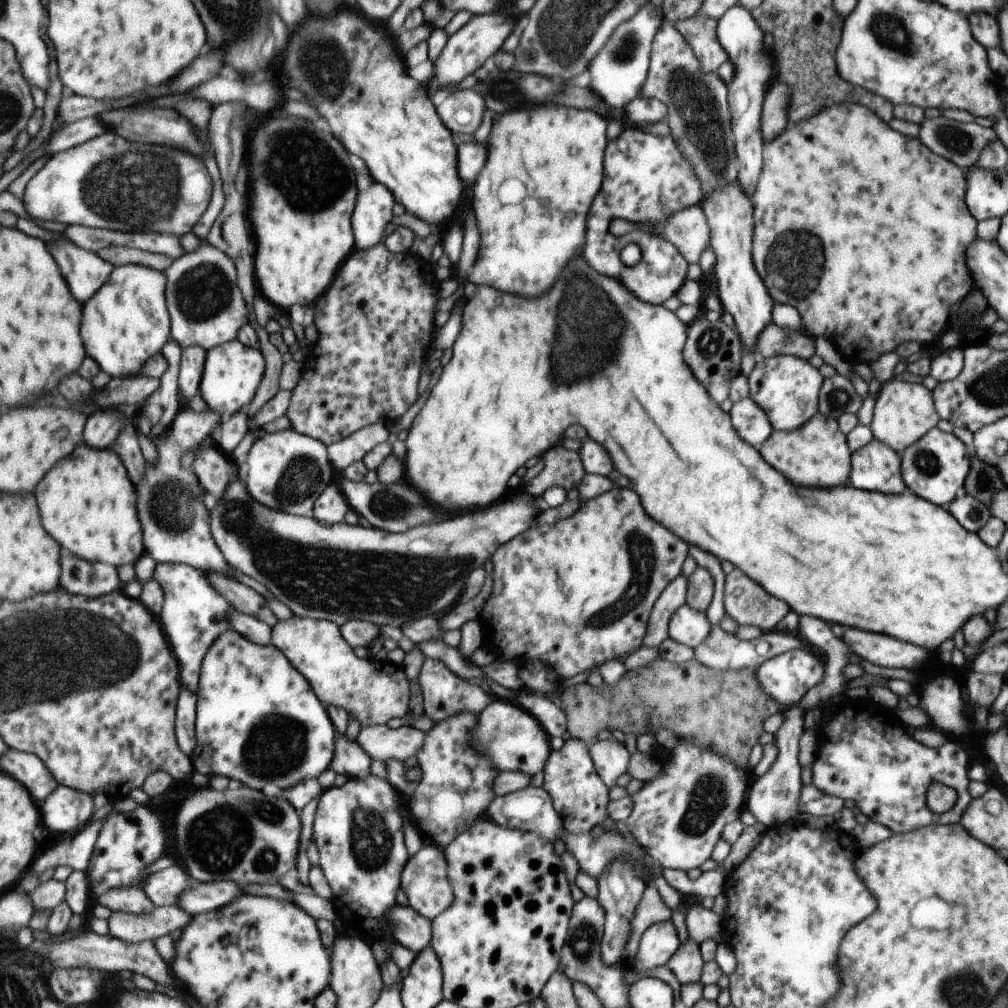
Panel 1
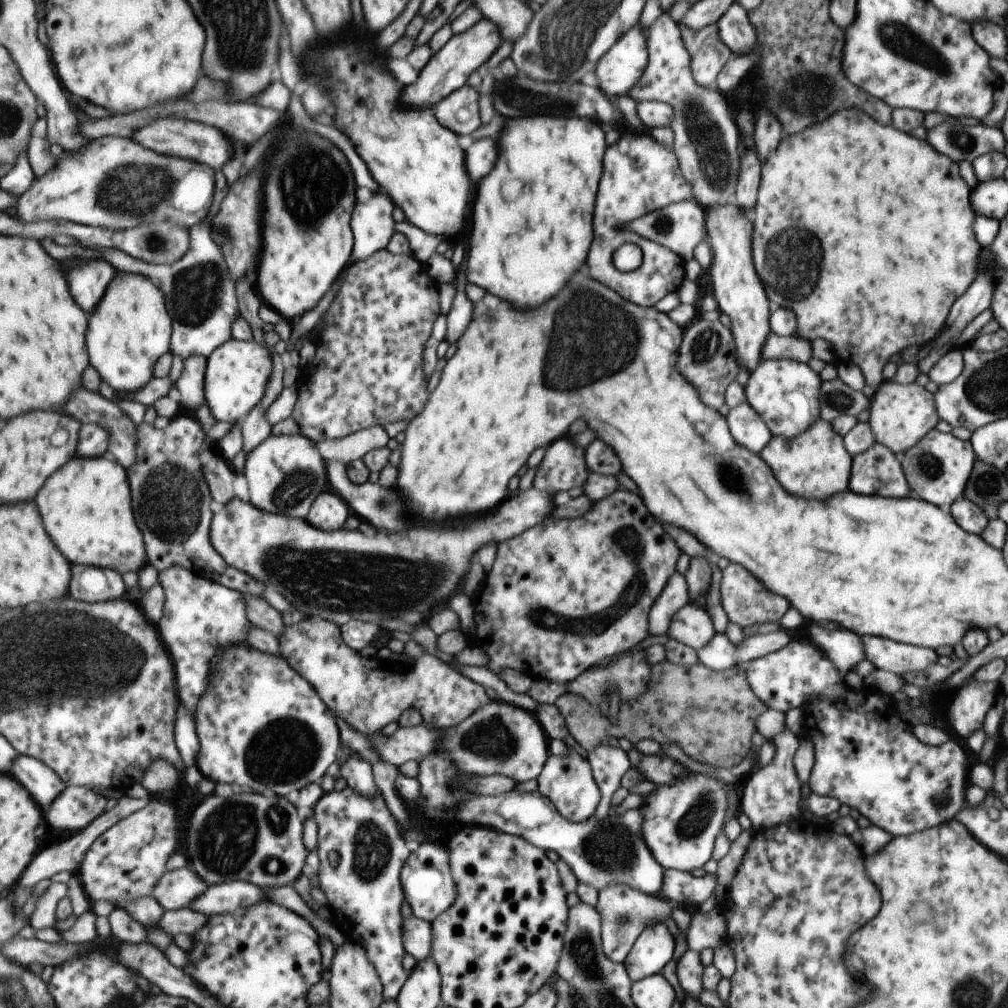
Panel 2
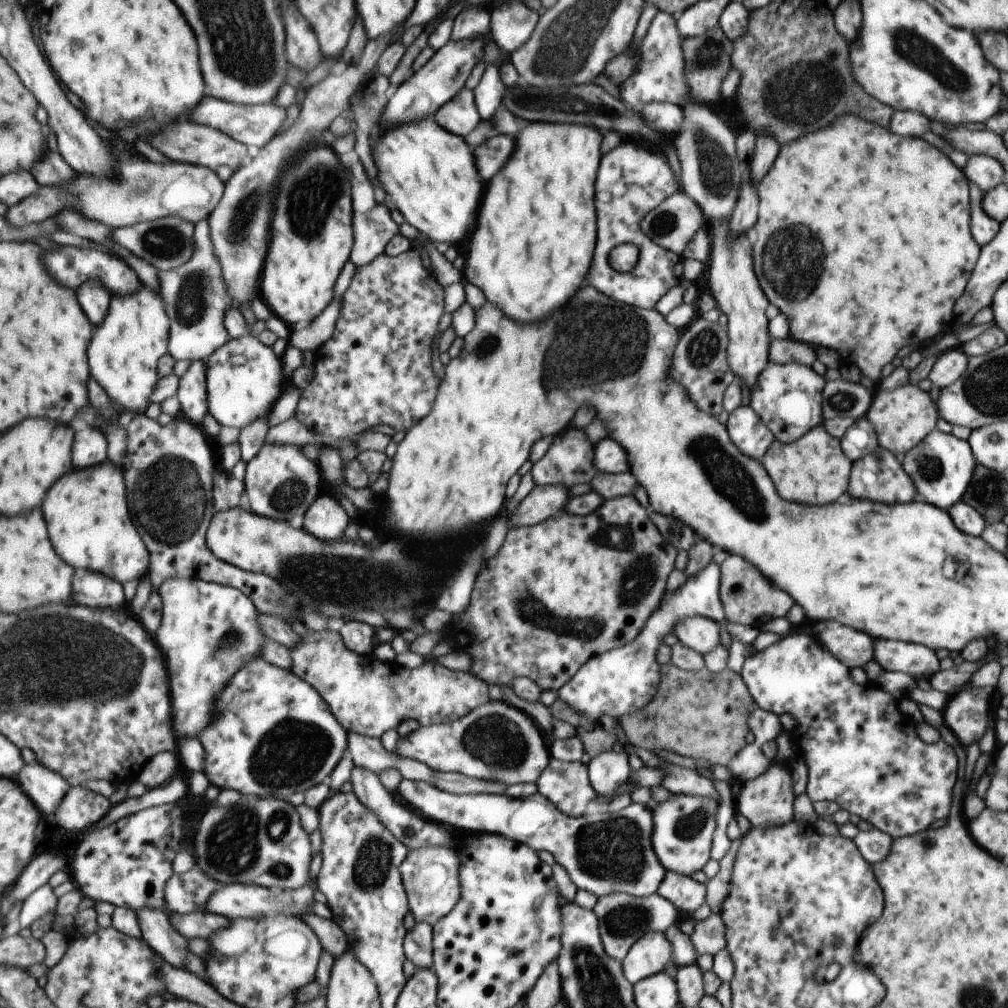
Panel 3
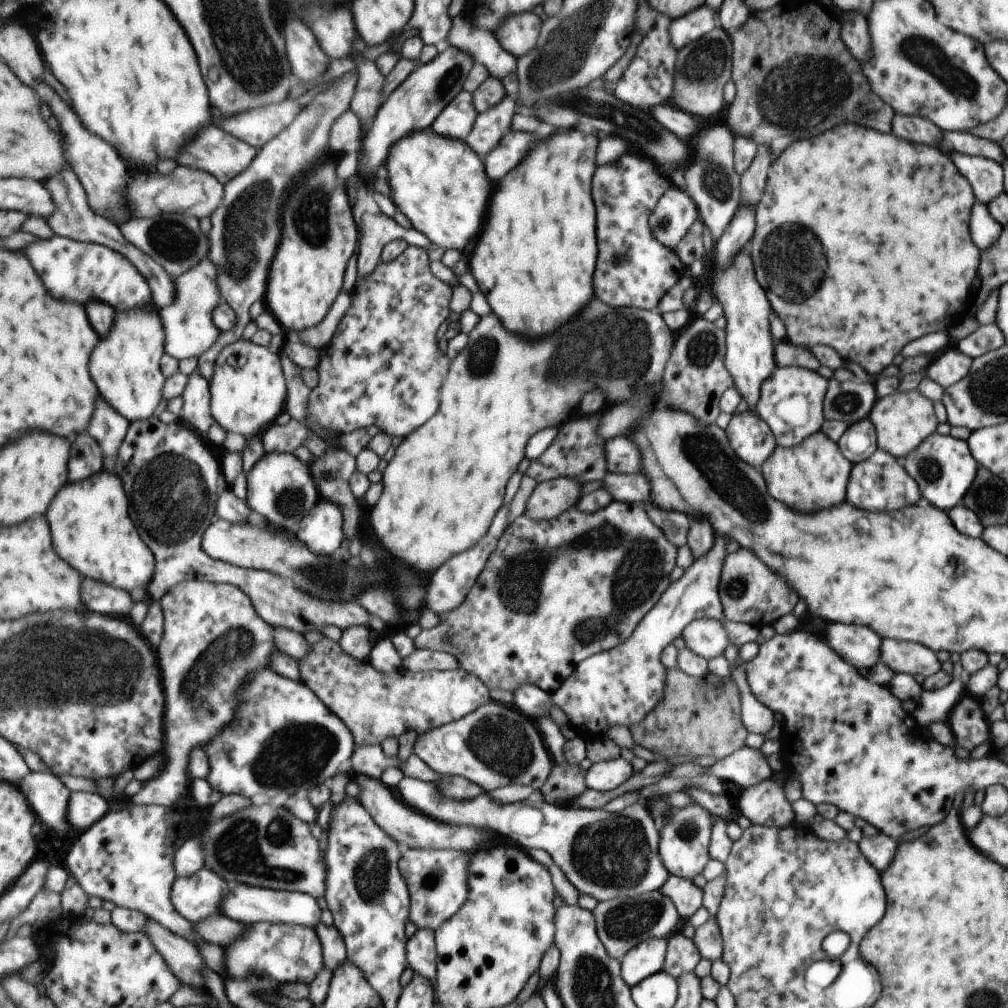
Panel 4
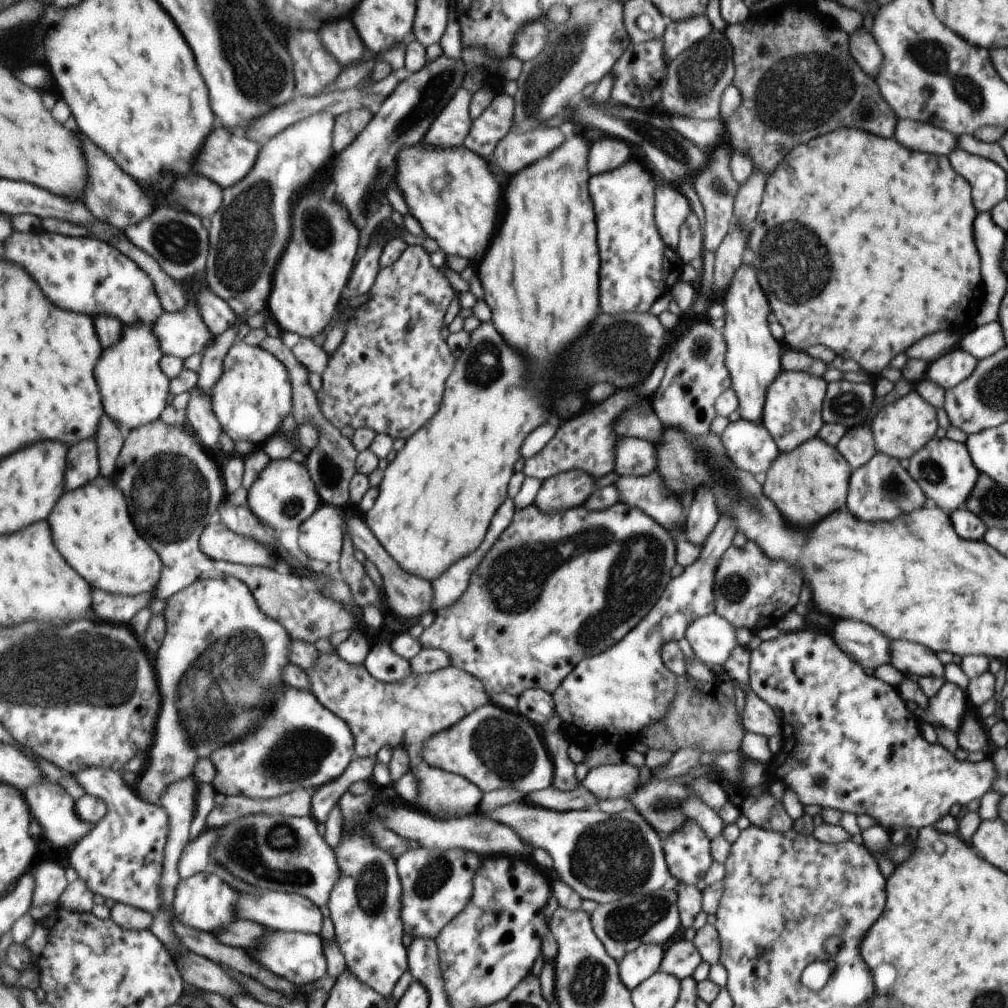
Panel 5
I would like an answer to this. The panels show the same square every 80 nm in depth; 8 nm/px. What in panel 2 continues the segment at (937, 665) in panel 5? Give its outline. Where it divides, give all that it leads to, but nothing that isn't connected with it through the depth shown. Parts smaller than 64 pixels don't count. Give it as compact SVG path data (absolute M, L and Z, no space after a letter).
M861 636L861 644L863 644L864 658L875 669L887 670L896 675L921 672L937 661L934 650L897 644L893 640L879 636Z

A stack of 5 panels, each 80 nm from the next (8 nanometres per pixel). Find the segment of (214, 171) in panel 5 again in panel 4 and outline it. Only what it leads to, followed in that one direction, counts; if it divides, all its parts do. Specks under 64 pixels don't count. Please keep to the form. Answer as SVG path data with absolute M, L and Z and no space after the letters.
M209 124L205 130L201 130L201 134L197 134L197 138L193 142L189 142L189 146L185 146L185 150L179 154L179 164L207 170L207 172L215 174L226 185L251 165L258 154L257 147L249 146L248 142L227 134L225 130L217 128L215 124Z

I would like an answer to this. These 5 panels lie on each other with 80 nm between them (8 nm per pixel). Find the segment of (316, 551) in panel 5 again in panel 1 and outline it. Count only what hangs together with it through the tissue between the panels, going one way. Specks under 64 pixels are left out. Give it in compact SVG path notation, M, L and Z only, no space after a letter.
M335 479L316 500L313 516L326 523L342 523L349 509L351 506Z

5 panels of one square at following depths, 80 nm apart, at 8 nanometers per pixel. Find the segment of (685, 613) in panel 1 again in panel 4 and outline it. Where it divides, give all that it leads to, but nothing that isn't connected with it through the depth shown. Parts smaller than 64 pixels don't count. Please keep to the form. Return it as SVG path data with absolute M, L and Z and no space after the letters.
M700 618L691 621L680 637L685 647L706 661L721 655L729 643L724 626L717 619Z

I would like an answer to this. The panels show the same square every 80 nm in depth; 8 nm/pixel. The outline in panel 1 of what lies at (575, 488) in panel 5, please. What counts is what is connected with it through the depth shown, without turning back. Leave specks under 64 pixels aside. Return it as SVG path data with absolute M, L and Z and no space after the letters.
M233 463L234 474L225 493L210 509L212 535L224 552L228 564L263 584L275 598L285 604L299 617L325 619L342 627L348 620L361 619L375 623L378 627L388 624L401 627L406 623L443 612L455 602L463 590L465 578L473 568L483 568L483 562L513 537L536 524L537 511L532 507L531 495L515 494L513 500L495 502L483 510L467 512L457 518L423 524L403 534L389 534L377 528L363 525L326 523L311 515L294 515L272 509L258 501L247 484L235 478L237 464Z

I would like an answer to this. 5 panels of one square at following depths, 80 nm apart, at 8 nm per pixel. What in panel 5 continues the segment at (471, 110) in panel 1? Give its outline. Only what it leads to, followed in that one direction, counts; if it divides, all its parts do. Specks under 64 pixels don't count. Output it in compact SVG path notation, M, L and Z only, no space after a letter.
M462 87L457 89L439 116L429 125L423 140L441 148L461 145L472 123L468 111L470 96L470 92Z

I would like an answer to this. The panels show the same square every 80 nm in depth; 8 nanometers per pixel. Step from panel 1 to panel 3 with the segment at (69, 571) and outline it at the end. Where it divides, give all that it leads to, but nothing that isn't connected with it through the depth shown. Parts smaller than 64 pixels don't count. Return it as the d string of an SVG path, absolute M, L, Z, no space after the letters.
M77 570L73 582L73 598L77 604L103 606L103 608L128 606L128 596L120 581L101 572Z

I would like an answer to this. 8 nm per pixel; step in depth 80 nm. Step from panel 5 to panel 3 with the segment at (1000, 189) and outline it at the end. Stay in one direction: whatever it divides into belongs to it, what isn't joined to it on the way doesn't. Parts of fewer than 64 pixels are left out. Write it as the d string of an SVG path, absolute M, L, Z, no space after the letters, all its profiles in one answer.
M986 155L967 157L967 162L961 170L968 182L973 182L973 186L977 186L981 194L1001 184L1004 174L1001 164L995 158Z

